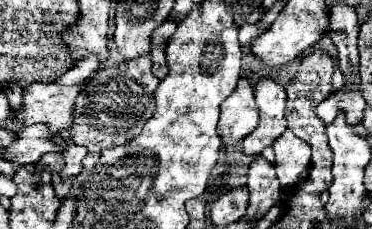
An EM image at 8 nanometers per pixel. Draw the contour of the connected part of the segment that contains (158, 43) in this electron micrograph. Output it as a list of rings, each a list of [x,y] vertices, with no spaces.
[[[165,20],[157,30],[151,34],[151,62],[153,62],[153,74],[163,80],[167,76],[167,64],[165,64],[165,46],[169,38],[175,34],[175,22]]]

